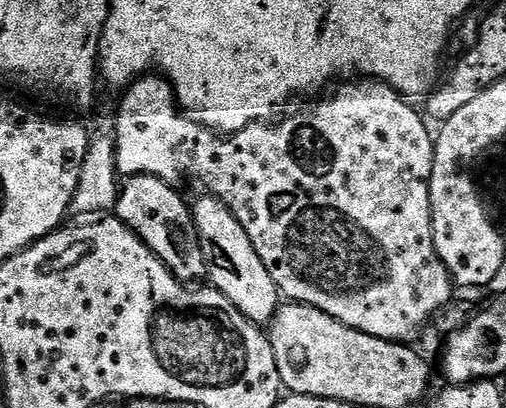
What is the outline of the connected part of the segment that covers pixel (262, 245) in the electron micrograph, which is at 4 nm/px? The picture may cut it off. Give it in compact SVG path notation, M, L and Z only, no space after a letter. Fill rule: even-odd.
M140 75L126 86L124 93L127 94L124 95L123 102L119 105L120 113L117 113L115 117L119 177L126 179L154 175L163 181L170 182L171 177L183 177L191 169L193 176L200 177L207 184L206 192L223 201L225 207L229 207L229 211L233 211L237 223L241 223L241 227L245 227L245 235L249 235L257 255L261 255L261 263L265 263L273 283L288 302L317 307L321 311L325 311L325 315L333 315L333 319L337 319L342 325L348 325L349 328L361 331L365 335L373 335L377 339L386 341L407 343L412 340L410 337L418 335L419 328L435 312L438 314L452 304L451 272L447 270L445 263L441 263L441 259L437 255L431 226L429 183L433 175L433 159L435 158L433 133L432 130L431 133L427 130L428 122L425 120L424 114L420 110L419 114L411 106L414 104L402 93L397 92L392 85L376 79L347 79L344 81L347 81L344 85L336 84L334 86L336 89L328 97L301 106L296 113L289 114L284 121L279 121L276 125L256 123L247 125L233 134L220 135L210 124L202 125L201 122L194 121L194 119L199 119L181 112L181 106L175 100L175 88L166 77Z

